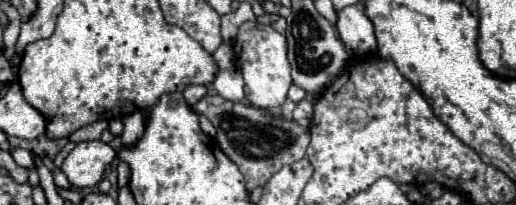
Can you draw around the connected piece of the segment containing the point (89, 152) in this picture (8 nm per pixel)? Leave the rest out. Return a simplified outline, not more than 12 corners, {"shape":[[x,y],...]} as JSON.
{"shape":[[103,141],[79,143],[61,171],[77,189],[95,187],[115,151]]}

